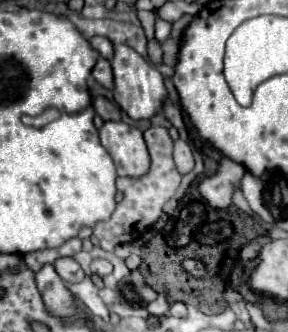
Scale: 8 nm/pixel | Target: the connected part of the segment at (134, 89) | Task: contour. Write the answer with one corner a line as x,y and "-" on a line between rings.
120,44
120,46
114,48
112,70
114,70
114,90
112,90
114,100
132,120
148,120
162,110
162,104
168,98
168,92
166,92
166,86
164,86
164,78
156,70
156,66
146,62
130,46

